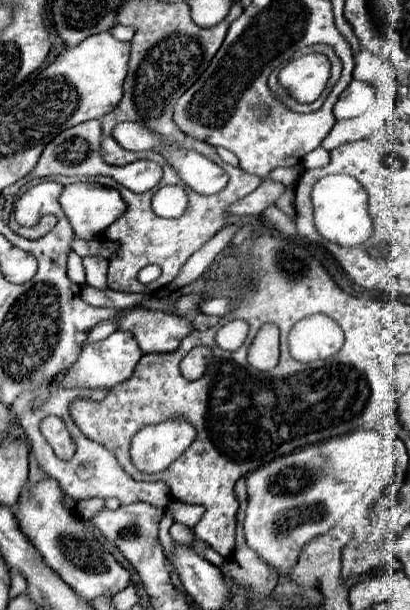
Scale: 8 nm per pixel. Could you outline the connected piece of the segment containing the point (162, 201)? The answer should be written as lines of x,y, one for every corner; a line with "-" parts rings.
178,185
162,187
152,197
152,209
158,217
178,217
186,211
186,193

